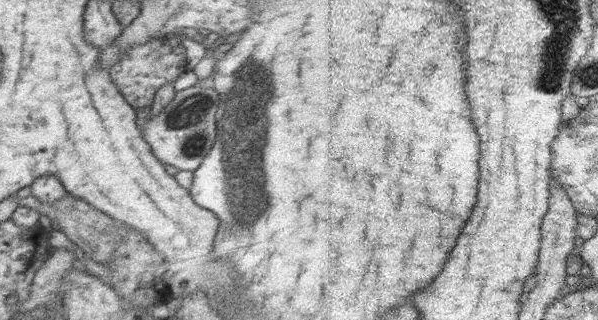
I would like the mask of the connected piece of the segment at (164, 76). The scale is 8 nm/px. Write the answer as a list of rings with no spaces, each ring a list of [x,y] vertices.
[[[156,37],[147,43],[127,49],[127,54],[111,67],[111,82],[119,87],[123,98],[134,109],[152,106],[154,97],[163,85],[174,84],[187,64],[185,52],[181,48],[171,48],[165,41],[168,37]]]

